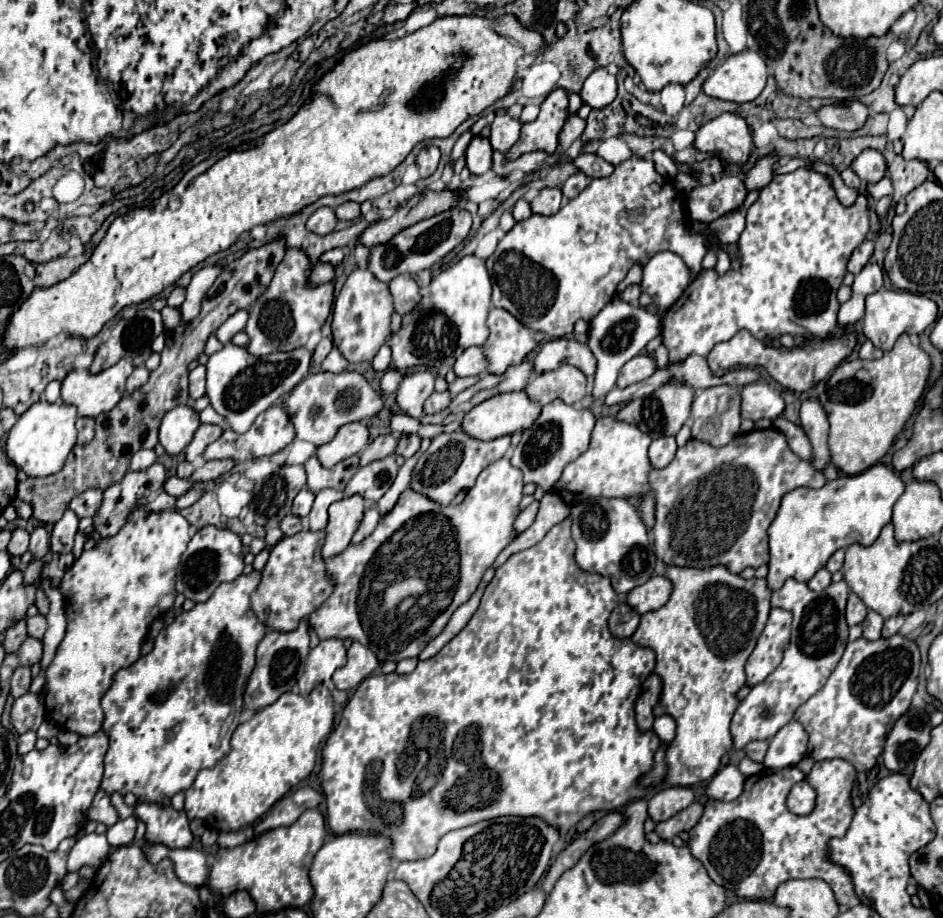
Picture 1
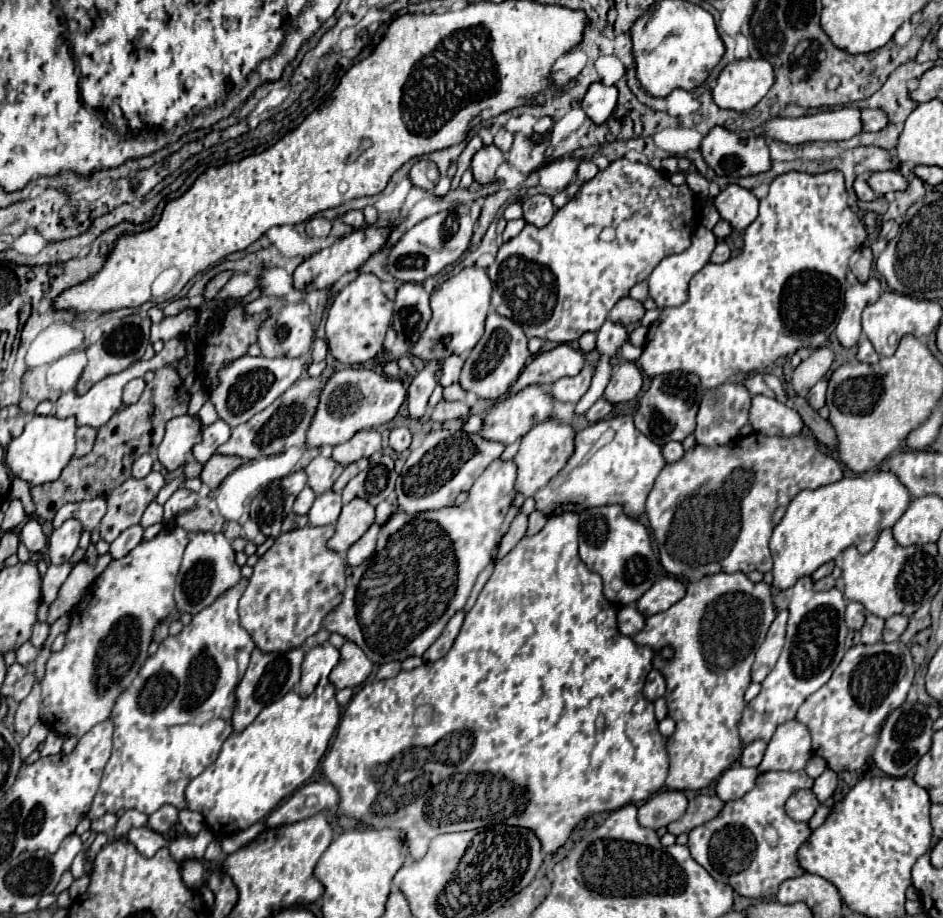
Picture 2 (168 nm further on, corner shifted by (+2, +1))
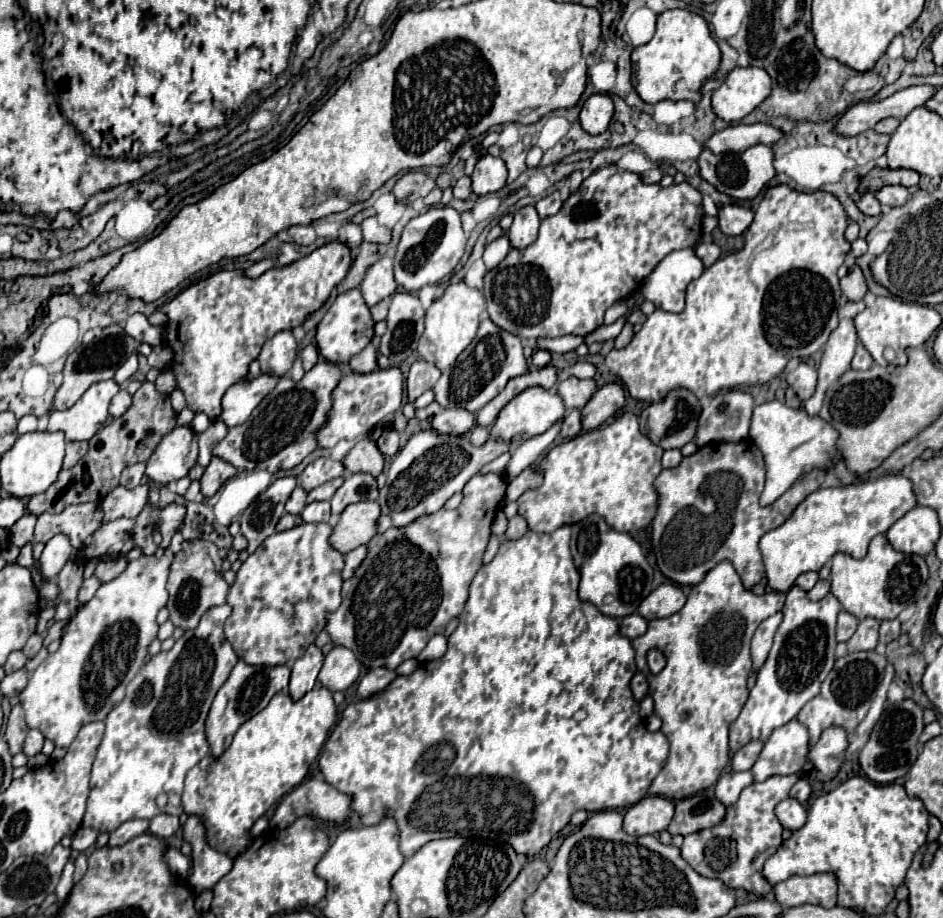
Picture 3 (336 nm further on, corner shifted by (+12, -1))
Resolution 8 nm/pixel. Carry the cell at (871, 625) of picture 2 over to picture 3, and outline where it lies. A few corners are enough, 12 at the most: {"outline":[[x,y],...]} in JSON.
{"outline":[[860,620],[846,642],[848,652],[874,650],[880,622]]}

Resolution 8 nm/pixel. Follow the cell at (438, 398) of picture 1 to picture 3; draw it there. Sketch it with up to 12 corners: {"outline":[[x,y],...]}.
{"outline":[[464,408],[440,410],[432,428],[462,436],[474,428],[474,414]]}

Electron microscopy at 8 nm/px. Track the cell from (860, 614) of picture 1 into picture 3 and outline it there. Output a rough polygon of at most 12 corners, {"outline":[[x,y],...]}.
{"outline":[[850,612],[838,614],[836,640],[846,642],[858,626]]}

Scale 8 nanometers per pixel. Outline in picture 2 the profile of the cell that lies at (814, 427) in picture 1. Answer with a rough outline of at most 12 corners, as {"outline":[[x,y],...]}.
{"outline":[[820,380],[808,394],[808,404],[818,412],[826,400],[828,380]]}

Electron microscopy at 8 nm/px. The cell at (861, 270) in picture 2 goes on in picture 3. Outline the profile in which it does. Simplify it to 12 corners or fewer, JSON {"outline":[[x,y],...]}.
{"outline":[[858,266],[840,280],[842,294],[858,302],[868,292]]}

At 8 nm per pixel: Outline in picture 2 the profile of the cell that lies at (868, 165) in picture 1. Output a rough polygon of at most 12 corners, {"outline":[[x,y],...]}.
{"outline":[[898,170],[872,172],[868,178],[876,196],[904,190],[906,178]]}

